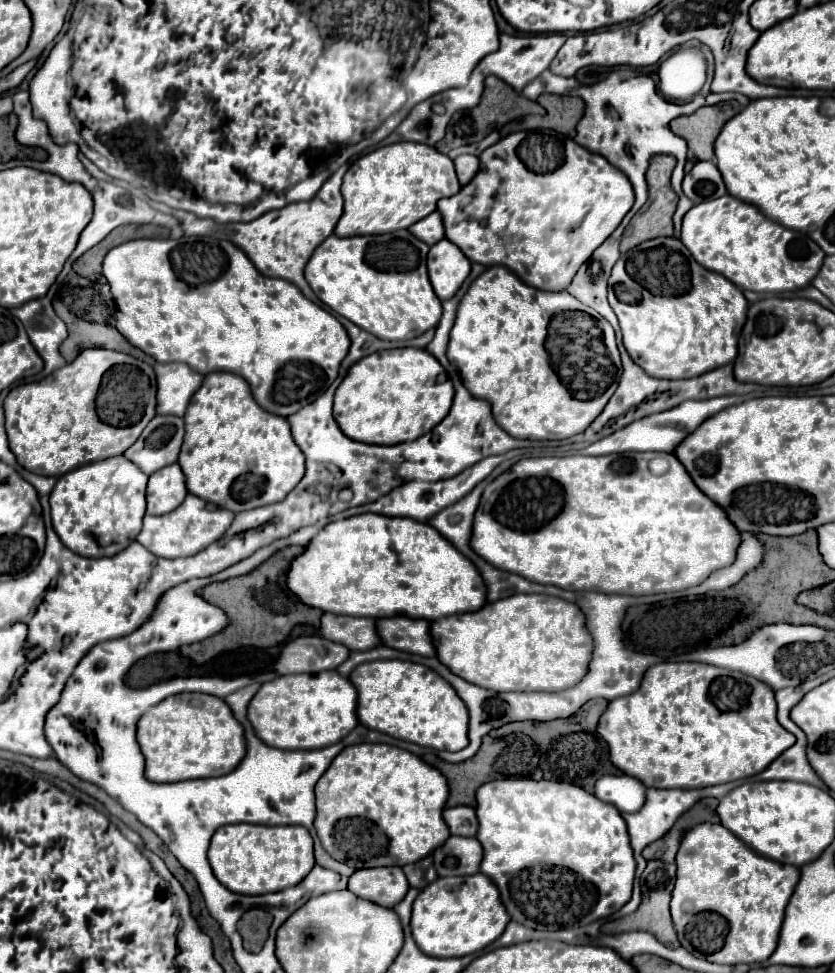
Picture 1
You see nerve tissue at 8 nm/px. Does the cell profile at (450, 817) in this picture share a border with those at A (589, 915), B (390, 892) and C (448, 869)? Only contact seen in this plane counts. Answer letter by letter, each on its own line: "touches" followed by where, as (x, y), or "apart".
A: touches (477, 821)
B: apart
C: touches (463, 835)

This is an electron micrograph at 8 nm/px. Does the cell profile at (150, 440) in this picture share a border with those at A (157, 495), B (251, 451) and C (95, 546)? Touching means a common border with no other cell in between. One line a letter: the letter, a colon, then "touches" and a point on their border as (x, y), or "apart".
A: touches (162, 467)
B: touches (183, 439)
C: touches (135, 464)

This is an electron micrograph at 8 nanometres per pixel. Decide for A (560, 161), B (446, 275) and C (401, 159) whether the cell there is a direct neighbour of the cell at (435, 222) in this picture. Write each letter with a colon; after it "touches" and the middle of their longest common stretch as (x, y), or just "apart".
A: touches (442, 221)
B: touches (437, 241)
C: touches (422, 218)

